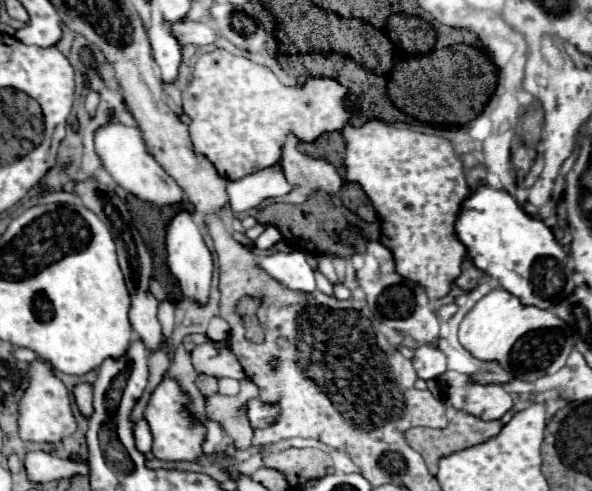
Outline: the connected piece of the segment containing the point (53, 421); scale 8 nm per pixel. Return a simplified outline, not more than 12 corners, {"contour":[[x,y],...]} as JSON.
{"contour":[[45,361],[29,365],[19,433],[59,441],[77,423],[69,389]]}

